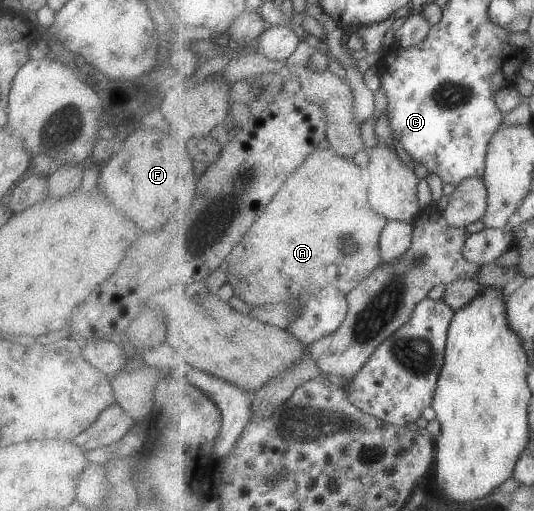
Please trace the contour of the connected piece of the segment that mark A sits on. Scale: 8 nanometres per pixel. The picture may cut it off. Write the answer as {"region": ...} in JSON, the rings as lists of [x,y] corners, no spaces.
{"region":[[[333,149],[317,150],[286,180],[266,212],[228,256],[220,271],[226,274],[245,304],[256,308],[302,298],[306,290],[336,286],[344,294],[366,282],[381,265],[381,235],[389,221],[372,207],[364,184],[362,166]]]}

